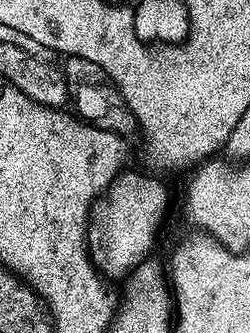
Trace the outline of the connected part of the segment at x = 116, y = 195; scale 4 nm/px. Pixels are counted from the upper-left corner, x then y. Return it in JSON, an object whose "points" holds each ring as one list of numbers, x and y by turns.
{"points":[[130,171,120,174,106,192,95,200,87,225,91,261,107,277,133,270,150,253,155,234,159,231,159,222,167,211,167,191,162,181]]}

